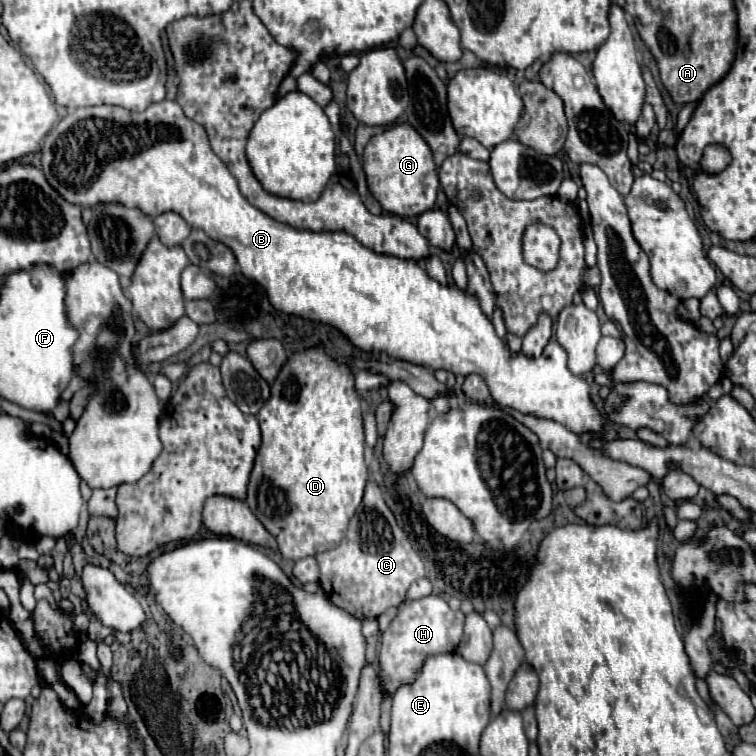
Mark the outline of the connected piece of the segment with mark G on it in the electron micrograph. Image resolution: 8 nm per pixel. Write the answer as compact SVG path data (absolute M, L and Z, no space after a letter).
M409 123L389 125L383 133L373 135L363 151L363 169L369 189L381 203L383 211L401 217L413 217L433 209L439 191L437 165L427 141Z

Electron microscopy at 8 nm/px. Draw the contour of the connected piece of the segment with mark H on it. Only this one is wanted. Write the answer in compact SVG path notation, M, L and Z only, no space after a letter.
M429 595L419 601L403 601L397 617L381 635L379 663L385 689L393 693L403 683L411 683L411 679L415 679L415 671L423 665L427 655L455 651L463 637L463 619L465 615L461 611L451 611L447 601L439 595Z

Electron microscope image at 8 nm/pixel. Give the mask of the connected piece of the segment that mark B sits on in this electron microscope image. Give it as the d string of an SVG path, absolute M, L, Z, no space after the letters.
M165 99L149 105L141 113L115 105L81 107L69 111L43 141L41 169L49 185L65 201L79 207L93 209L97 205L119 203L131 209L139 209L147 217L155 217L167 211L179 213L189 227L203 229L213 241L227 245L233 251L241 273L247 279L259 283L267 291L271 305L281 313L329 323L345 333L351 343L363 351L383 353L391 359L423 363L433 369L451 371L455 375L479 373L487 379L491 397L503 407L553 419L575 433L601 431L601 415L591 403L589 385L567 369L567 353L559 345L559 341L551 339L543 349L543 355L537 359L529 359L523 353L519 357L511 357L509 349L505 349L503 341L495 335L493 323L483 315L477 299L471 293L457 289L455 285L439 285L419 263L373 253L355 237L343 231L299 231L271 219L267 213L259 211L243 197L237 179L213 153L205 129L185 117L177 101Z

